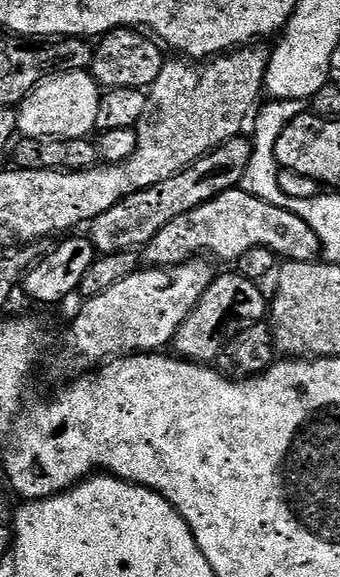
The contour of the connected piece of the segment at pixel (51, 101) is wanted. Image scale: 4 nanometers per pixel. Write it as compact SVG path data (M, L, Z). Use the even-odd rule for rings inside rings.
M73 67L67 71L56 71L43 78L39 85L29 91L28 96L20 102L16 115L16 128L21 134L25 133L28 139L59 139L69 141L79 137L88 137L97 132L96 120L98 119L98 107L102 90L100 84L92 77L91 72L84 73L79 67Z

